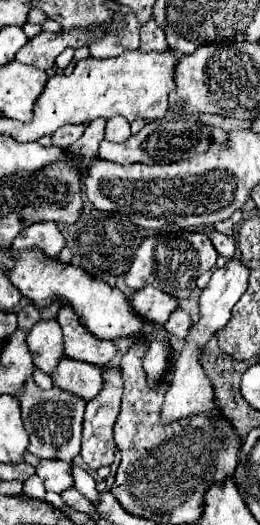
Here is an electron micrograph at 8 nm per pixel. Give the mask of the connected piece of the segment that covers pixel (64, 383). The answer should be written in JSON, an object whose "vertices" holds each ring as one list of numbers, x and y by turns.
{"vertices":[[63,358,53,374,53,384,75,396,91,400,103,388,101,372,105,372,105,368,97,368,93,364]]}

